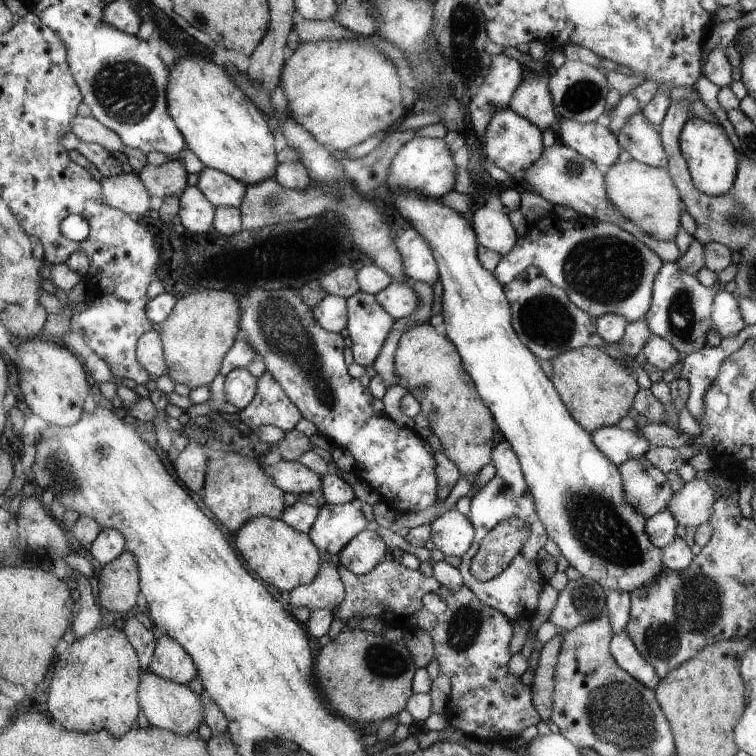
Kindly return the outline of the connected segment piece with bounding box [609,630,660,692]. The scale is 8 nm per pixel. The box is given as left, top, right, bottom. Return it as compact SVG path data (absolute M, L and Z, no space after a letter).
M626 630L613 634L612 640L609 642L609 649L612 658L614 658L620 668L623 668L640 684L644 684L648 690L655 692L660 678L656 674L654 667L650 666L642 658L642 655L638 652L636 645L632 642L630 636L628 636Z

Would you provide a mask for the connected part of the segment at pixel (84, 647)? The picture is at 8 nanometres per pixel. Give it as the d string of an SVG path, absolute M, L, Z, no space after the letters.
M118 627L97 628L82 638L71 641L68 648L58 656L54 667L54 678L48 694L48 712L52 719L65 729L81 733L110 731L114 736L126 734L138 718L140 666L134 647Z

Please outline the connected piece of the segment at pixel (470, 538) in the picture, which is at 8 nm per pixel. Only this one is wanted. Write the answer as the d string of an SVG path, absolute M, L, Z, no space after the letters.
M457 510L446 511L431 524L435 548L446 556L466 555L475 539L475 526Z

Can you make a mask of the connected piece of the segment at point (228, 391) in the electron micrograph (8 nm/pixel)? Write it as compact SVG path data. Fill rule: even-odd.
M247 368L232 370L225 376L224 399L232 405L233 410L242 410L256 396L256 382L258 379Z

